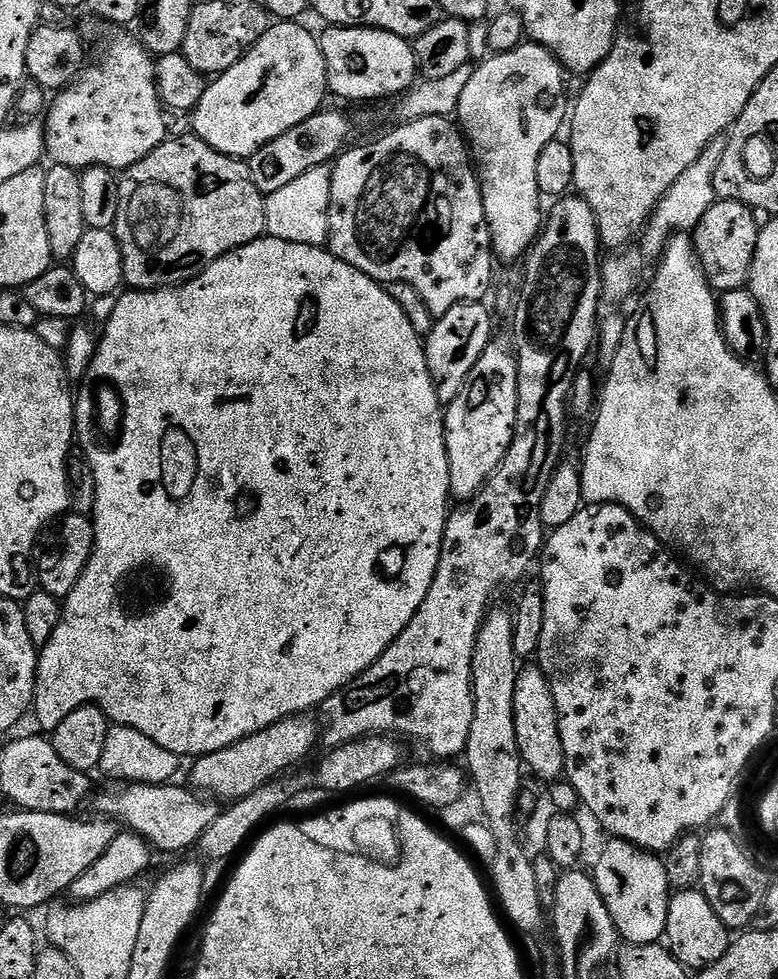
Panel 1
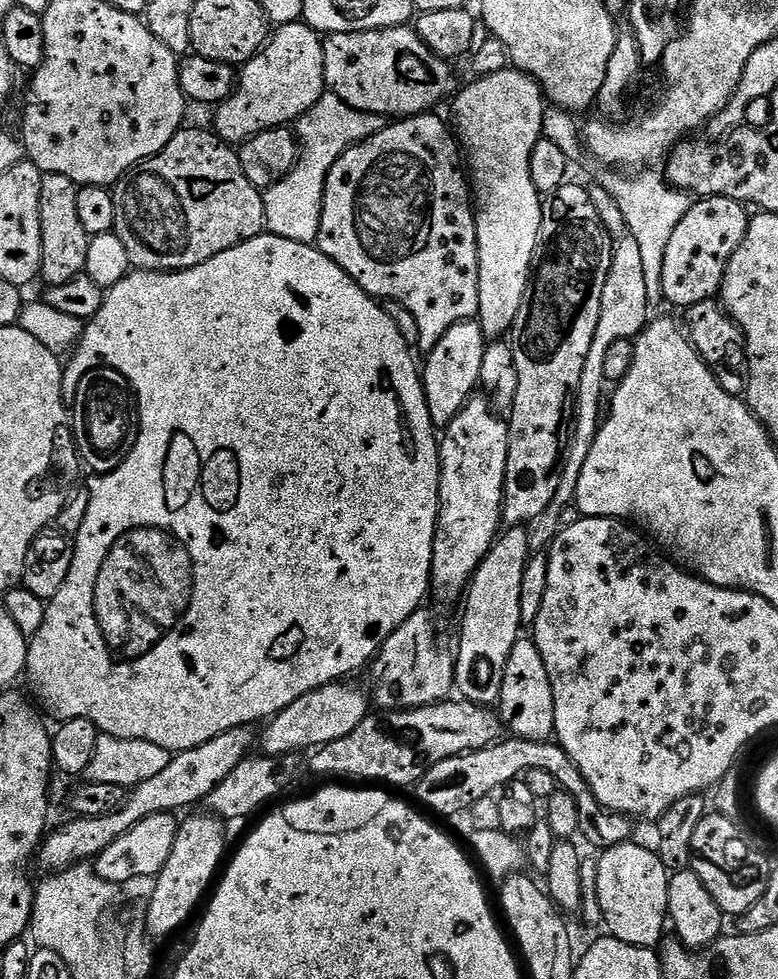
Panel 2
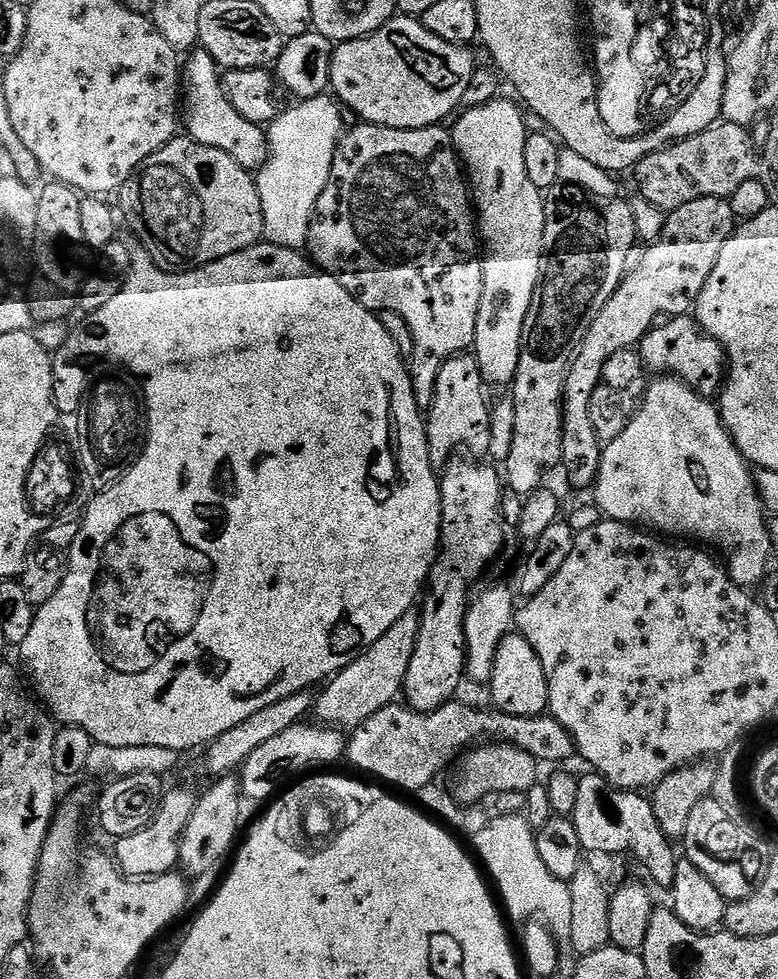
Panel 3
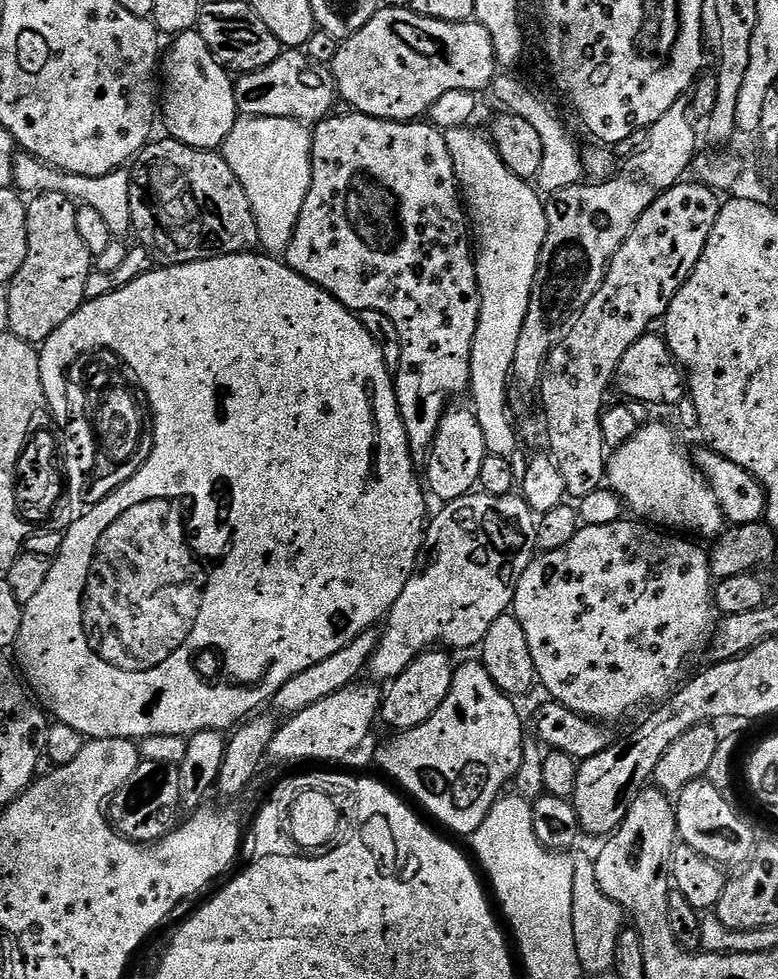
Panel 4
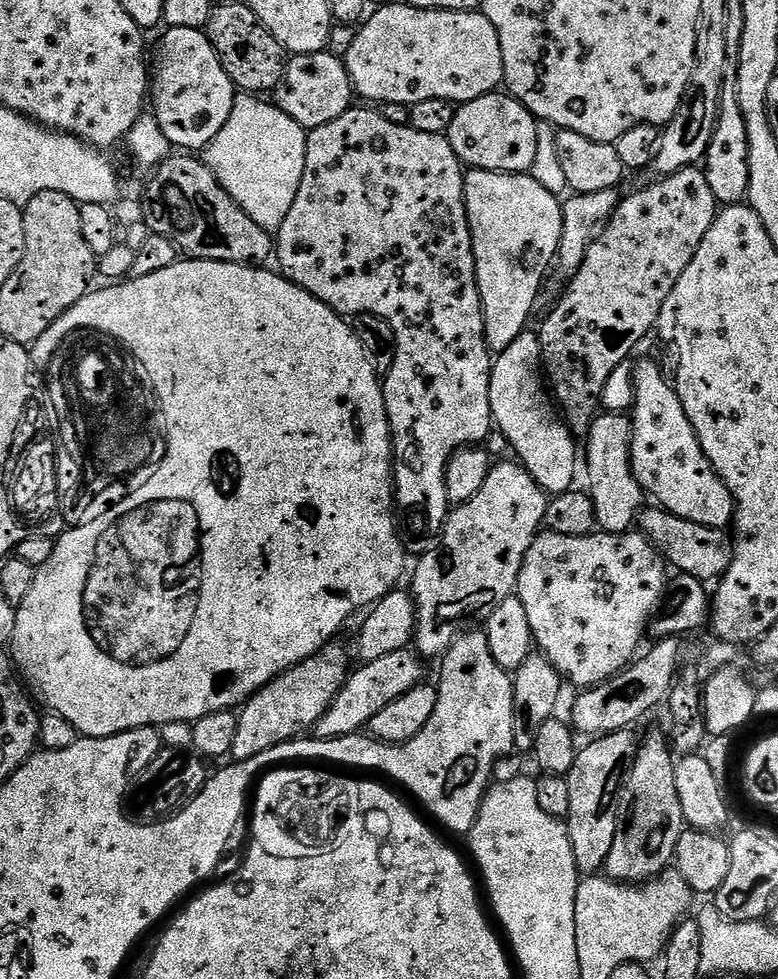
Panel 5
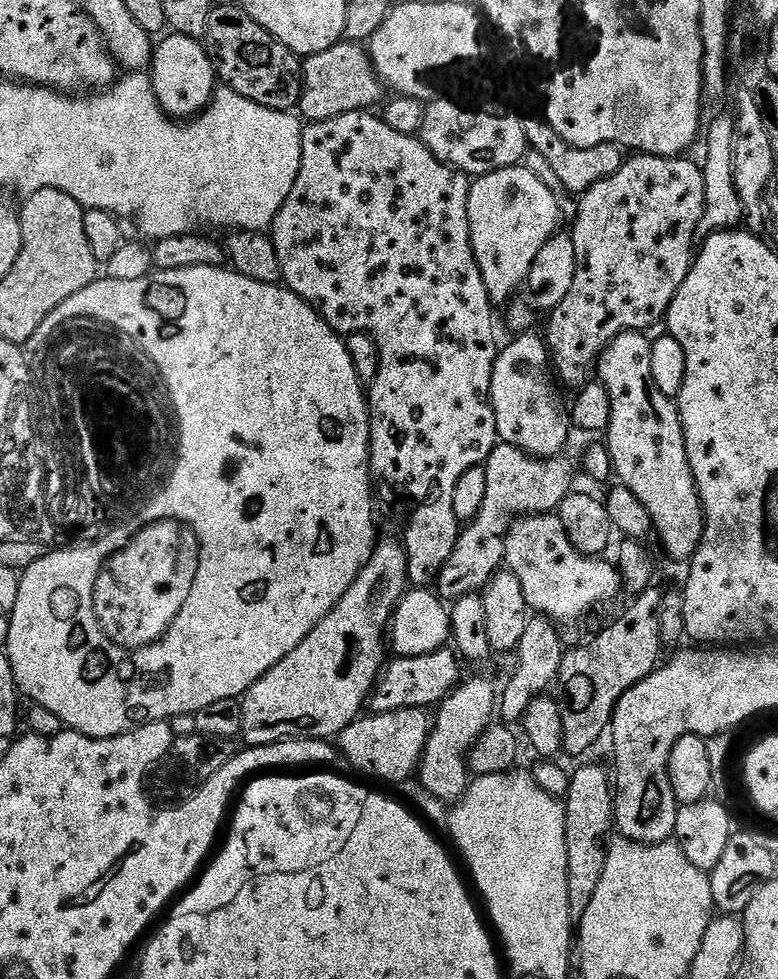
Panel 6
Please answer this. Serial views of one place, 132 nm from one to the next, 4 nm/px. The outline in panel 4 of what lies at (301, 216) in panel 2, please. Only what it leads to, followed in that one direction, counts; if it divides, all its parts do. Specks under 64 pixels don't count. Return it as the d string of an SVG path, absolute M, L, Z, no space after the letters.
M240 118L222 145L224 160L234 170L250 198L250 206L260 231L259 247L268 254L287 253L300 222L306 194L312 185L312 132L304 128L307 127L301 121L288 118Z

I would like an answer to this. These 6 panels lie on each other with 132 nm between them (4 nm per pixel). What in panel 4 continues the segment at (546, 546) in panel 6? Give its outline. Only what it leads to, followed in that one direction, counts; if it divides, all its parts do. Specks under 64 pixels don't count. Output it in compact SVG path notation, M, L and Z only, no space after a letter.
M621 518L614 522L610 522L609 525L587 525L581 527L581 530L578 534L574 534L574 538L570 538L570 542L566 542L566 546L558 546L558 550L550 550L549 552L541 551L539 555L532 559L530 566L526 566L526 574L522 574L522 578L518 582L516 587L516 597L512 599L511 611L514 613L516 620L522 626L522 630L526 630L526 642L530 642L530 650L532 651L532 657L534 658L534 666L536 667L536 674L539 680L539 683L544 684L544 688L549 692L551 699L555 703L566 706L570 710L577 712L579 716L586 716L589 719L592 719L597 722L612 722L608 720L620 720L623 718L627 712L632 712L635 710L639 704L652 704L655 705L657 702L664 702L668 700L670 696L678 688L680 688L682 681L685 679L684 676L684 667L688 664L688 659L699 650L700 647L707 645L711 641L718 623L718 609L716 606L716 598L714 595L714 577L712 574L712 566L710 563L710 556L707 551L704 552L699 548L696 543L691 539L683 540L683 535L680 534L669 534L667 531L661 530L656 526L649 526L647 523L641 522L639 519L631 518Z

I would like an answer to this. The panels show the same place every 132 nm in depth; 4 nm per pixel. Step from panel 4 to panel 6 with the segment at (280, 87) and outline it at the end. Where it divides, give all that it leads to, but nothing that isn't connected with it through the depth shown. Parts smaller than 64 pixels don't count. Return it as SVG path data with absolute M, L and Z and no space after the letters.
M341 42L303 61L304 93L300 95L298 112L305 121L329 120L347 112L372 110L385 99L386 88L372 65L372 57L360 48L363 47L356 42Z

